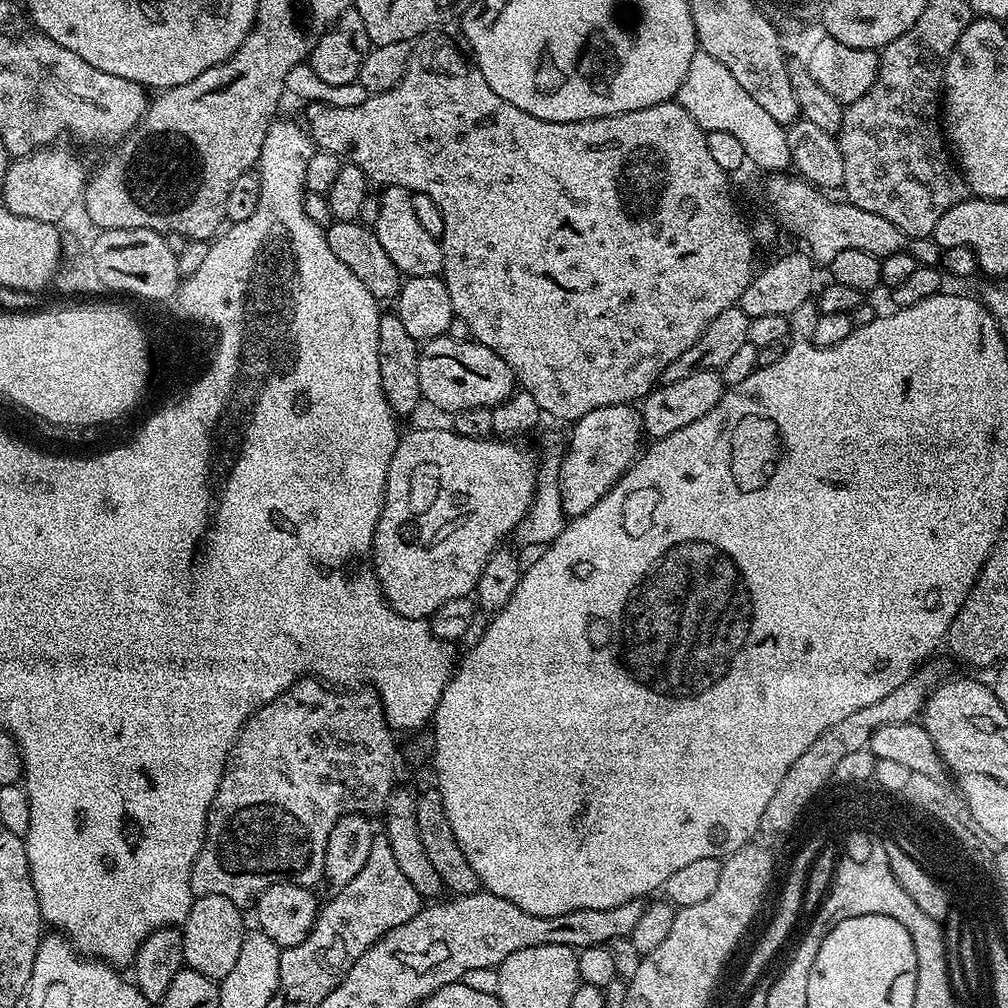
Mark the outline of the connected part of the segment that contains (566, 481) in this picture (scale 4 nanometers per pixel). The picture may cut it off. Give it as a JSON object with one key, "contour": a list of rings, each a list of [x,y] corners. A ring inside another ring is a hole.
{"contour":[[[619,404],[618,406],[602,406],[602,410],[590,410],[590,414],[586,414],[581,420],[575,421],[571,425],[572,437],[568,440],[568,448],[563,449],[562,459],[560,462],[560,489],[562,490],[562,510],[564,511],[565,517],[571,518],[573,516],[580,516],[586,510],[590,510],[590,506],[594,506],[602,497],[611,490],[613,486],[621,480],[627,474],[629,468],[636,463],[638,459],[638,453],[641,451],[642,443],[640,444],[640,436],[645,435],[644,423],[640,420],[640,413],[633,405],[630,404]]]}

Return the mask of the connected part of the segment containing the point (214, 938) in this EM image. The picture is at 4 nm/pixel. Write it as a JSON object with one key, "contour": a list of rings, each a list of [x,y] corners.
{"contour":[[[218,894],[195,897],[190,914],[184,920],[184,962],[198,974],[221,982],[230,974],[241,953],[242,940],[246,933],[241,909],[230,898]]]}

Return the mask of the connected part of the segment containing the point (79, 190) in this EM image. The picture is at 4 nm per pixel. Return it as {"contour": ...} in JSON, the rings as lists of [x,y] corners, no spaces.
{"contour":[[[49,146],[47,148],[41,148],[37,151],[31,152],[28,156],[21,156],[19,158],[13,159],[8,165],[6,170],[6,182],[2,185],[2,192],[4,192],[4,200],[2,200],[3,207],[9,208],[14,214],[18,214],[22,218],[34,218],[38,222],[50,222],[54,225],[59,225],[61,223],[60,219],[71,210],[72,207],[77,207],[78,201],[83,197],[84,185],[86,183],[86,172],[84,176],[84,164],[71,152],[68,148],[60,148],[61,146]]]}

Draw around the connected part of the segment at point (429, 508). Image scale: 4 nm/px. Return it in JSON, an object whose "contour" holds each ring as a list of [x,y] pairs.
{"contour":[[[416,428],[413,432],[405,431],[400,437],[400,444],[394,450],[394,458],[390,458],[390,470],[386,474],[386,490],[384,491],[384,505],[382,514],[378,518],[378,526],[374,530],[374,542],[372,543],[372,563],[376,569],[376,577],[380,579],[380,588],[384,591],[384,597],[388,599],[388,605],[396,613],[406,618],[423,620],[431,618],[450,598],[462,598],[472,596],[476,590],[476,583],[490,558],[490,554],[501,547],[503,536],[511,537],[515,533],[518,522],[530,510],[532,499],[536,493],[536,469],[537,457],[532,456],[528,448],[519,448],[519,443],[508,438],[477,438],[475,436],[463,436],[457,432],[444,428]]]}

